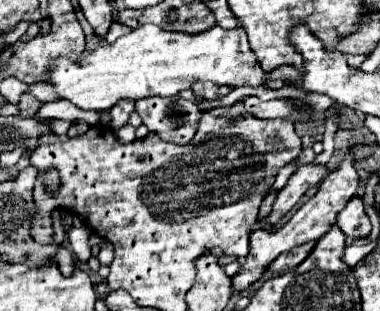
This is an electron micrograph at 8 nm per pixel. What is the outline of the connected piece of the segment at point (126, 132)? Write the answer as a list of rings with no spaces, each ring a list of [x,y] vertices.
[[[122,125],[122,129],[116,129],[114,133],[120,143],[132,143],[136,139],[136,129],[132,125]]]

